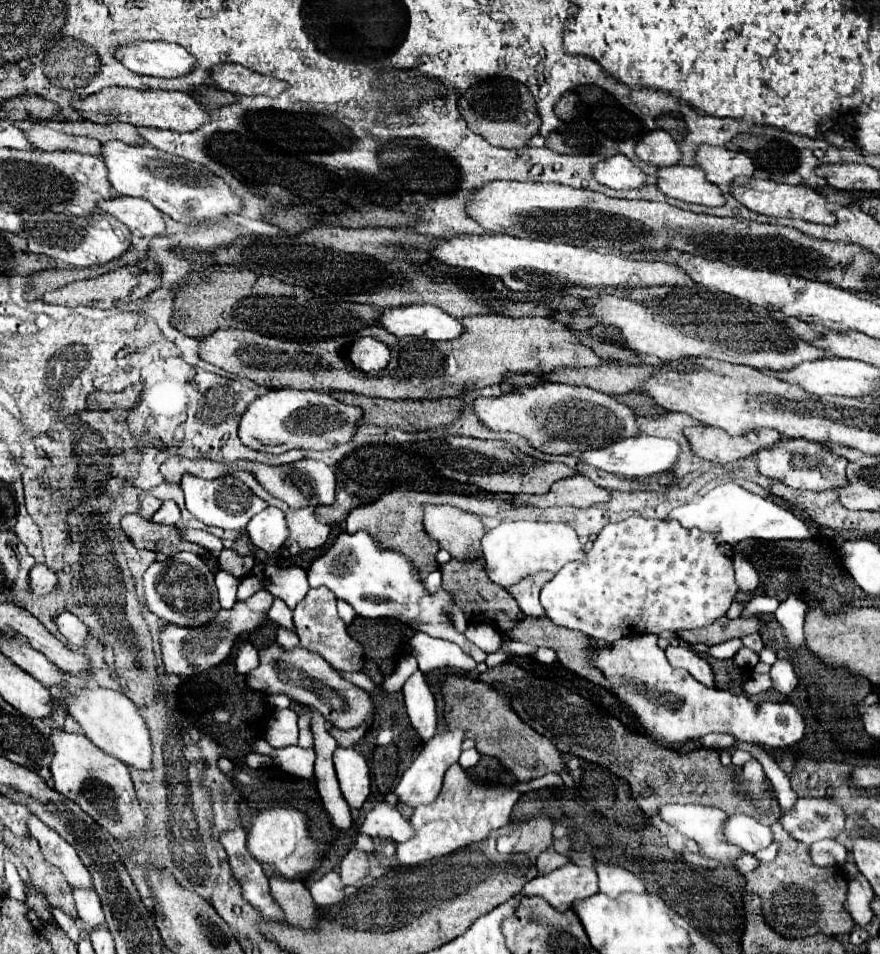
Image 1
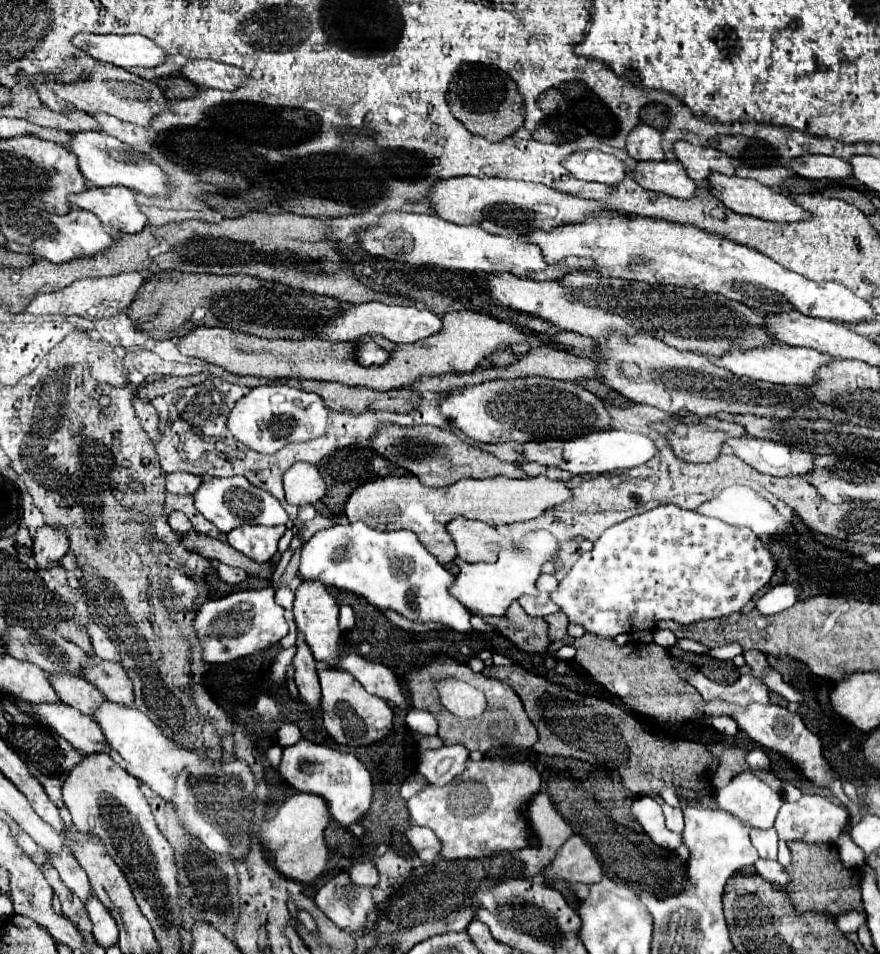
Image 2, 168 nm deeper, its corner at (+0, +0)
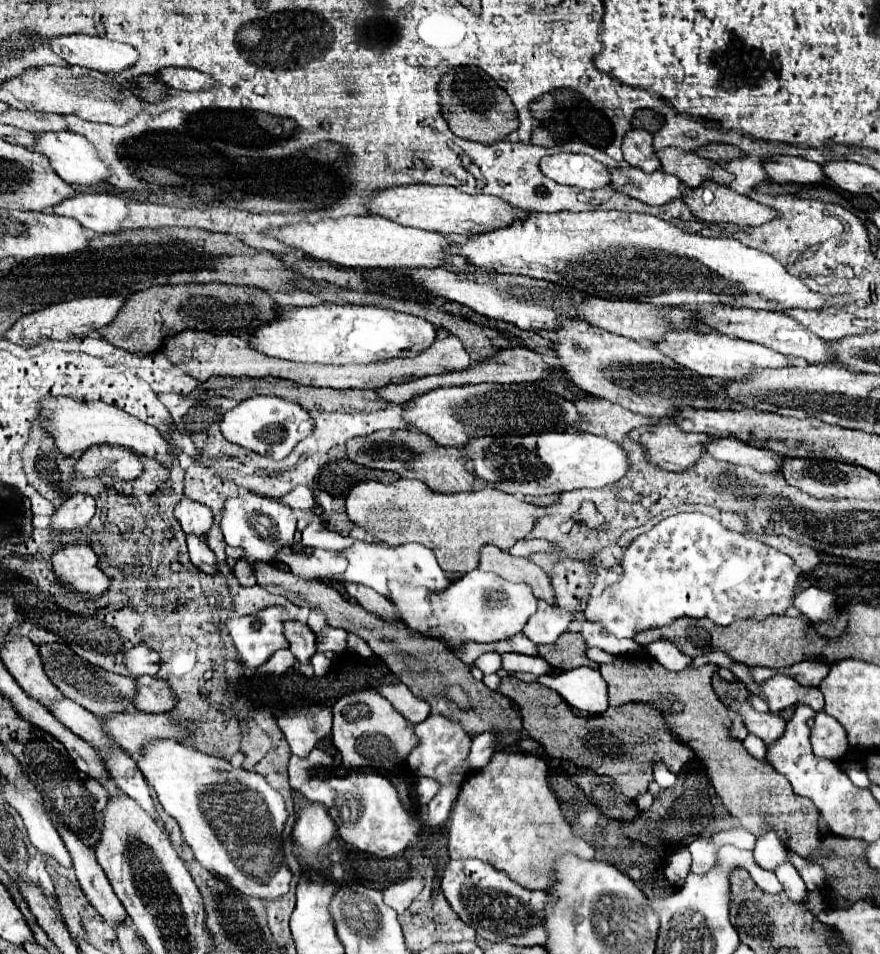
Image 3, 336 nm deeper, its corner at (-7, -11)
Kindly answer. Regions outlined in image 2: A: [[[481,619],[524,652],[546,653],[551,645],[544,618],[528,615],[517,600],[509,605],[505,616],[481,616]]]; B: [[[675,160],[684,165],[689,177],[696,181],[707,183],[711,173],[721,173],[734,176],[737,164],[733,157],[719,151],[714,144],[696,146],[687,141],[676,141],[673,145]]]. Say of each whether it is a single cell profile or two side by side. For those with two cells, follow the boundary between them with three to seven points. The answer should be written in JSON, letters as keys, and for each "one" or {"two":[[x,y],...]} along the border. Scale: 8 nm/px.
{"A":"one","B":"one"}

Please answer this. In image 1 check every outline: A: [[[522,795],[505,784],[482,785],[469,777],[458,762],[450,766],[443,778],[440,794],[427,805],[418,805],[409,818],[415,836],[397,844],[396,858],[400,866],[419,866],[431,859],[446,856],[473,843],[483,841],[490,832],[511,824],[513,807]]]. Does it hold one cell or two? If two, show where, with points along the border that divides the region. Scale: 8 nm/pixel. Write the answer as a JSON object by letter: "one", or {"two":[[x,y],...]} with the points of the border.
{"A":"one"}

